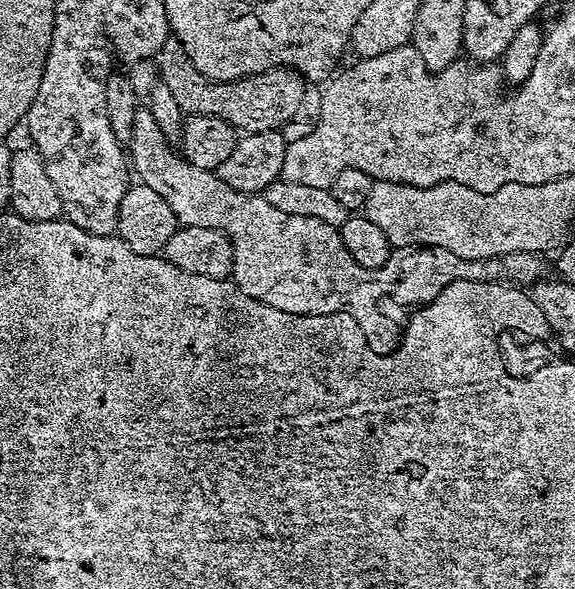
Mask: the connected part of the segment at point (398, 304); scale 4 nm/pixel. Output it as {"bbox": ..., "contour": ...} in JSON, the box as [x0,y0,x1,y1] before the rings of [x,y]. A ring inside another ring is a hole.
{"bbox":[127,106,464,355],"contour":[[[138,106],[127,144],[127,159],[132,174],[140,182],[155,189],[155,193],[159,193],[159,197],[171,205],[171,213],[175,213],[180,226],[215,229],[226,235],[233,250],[233,284],[243,289],[247,297],[263,301],[263,305],[271,305],[275,309],[283,309],[283,313],[296,315],[330,315],[336,311],[348,311],[361,327],[370,349],[380,355],[390,355],[401,341],[401,332],[410,314],[439,297],[439,293],[443,293],[443,289],[452,284],[449,277],[461,275],[464,258],[442,247],[394,247],[382,267],[363,269],[363,265],[359,265],[359,261],[347,253],[347,245],[343,245],[338,228],[316,217],[283,213],[269,204],[264,194],[245,195],[242,191],[231,189],[231,185],[224,183],[216,171],[195,169],[195,165],[182,159],[180,154],[174,150],[169,151],[169,145],[170,140],[160,131],[148,106]]]}

